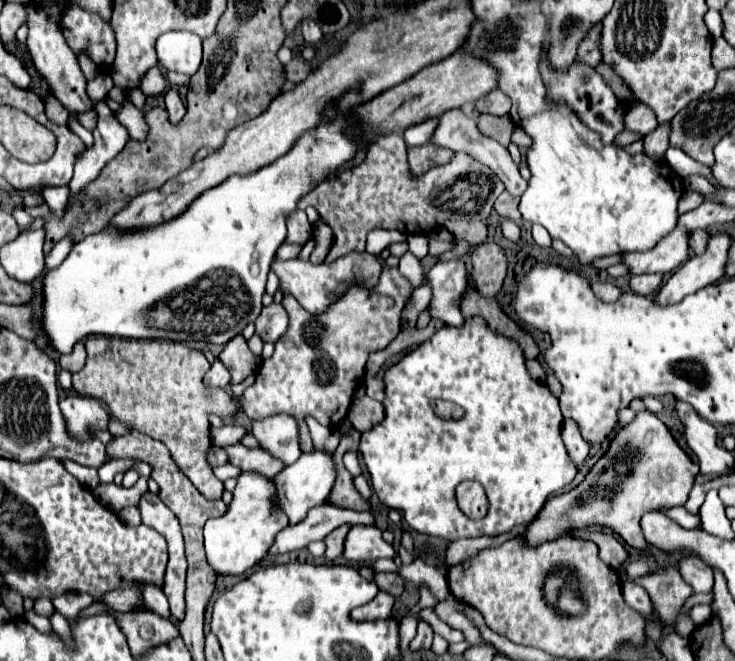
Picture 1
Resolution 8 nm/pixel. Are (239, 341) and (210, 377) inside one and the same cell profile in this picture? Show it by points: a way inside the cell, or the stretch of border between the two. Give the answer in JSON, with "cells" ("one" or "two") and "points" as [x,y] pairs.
{"cells":"two","points":[[219,359],[227,367],[227,370],[229,370],[229,372],[231,373],[230,384]]}

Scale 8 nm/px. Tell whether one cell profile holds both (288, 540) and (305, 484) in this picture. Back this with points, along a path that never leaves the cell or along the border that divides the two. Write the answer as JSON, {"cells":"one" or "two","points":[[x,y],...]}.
{"cells":"two","points":[[288,525],[298,524],[301,520],[304,520],[304,517],[307,517],[307,514],[309,513],[309,510],[312,507],[329,502]]}

